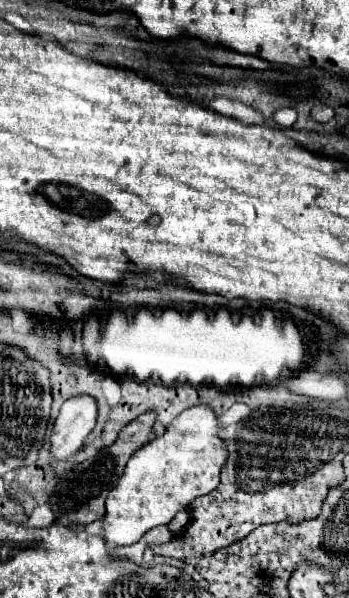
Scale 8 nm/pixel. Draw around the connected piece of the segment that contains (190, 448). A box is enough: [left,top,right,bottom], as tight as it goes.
[102,406,228,544]

